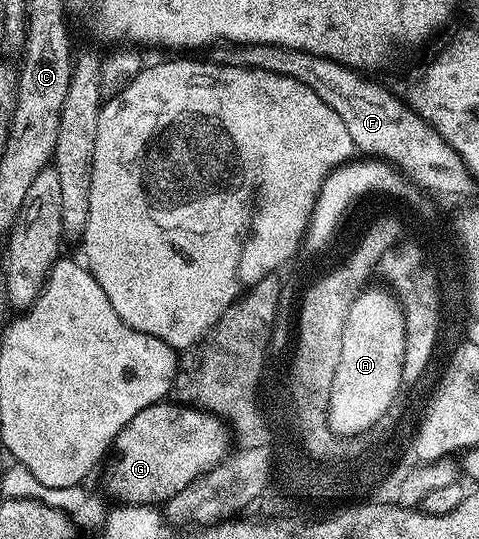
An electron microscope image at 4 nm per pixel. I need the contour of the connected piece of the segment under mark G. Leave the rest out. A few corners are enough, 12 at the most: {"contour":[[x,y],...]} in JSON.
{"contour":[[171,401],[113,441],[107,491],[163,505],[228,454],[222,422]]}

